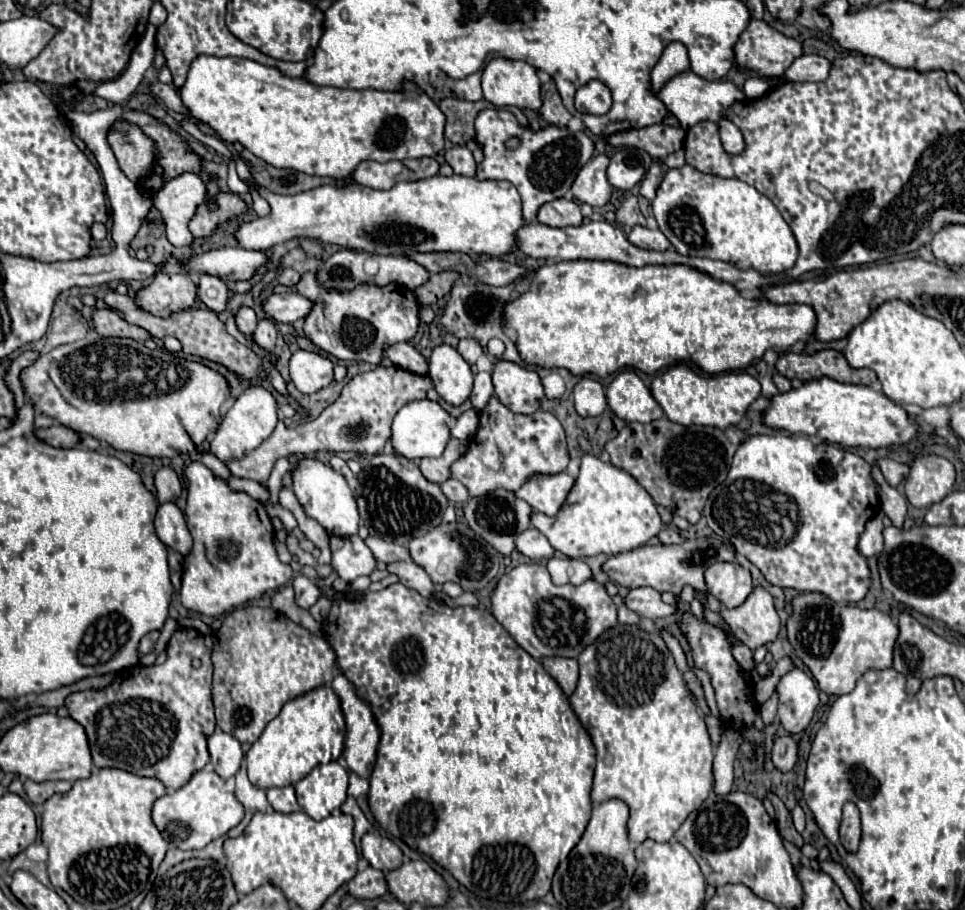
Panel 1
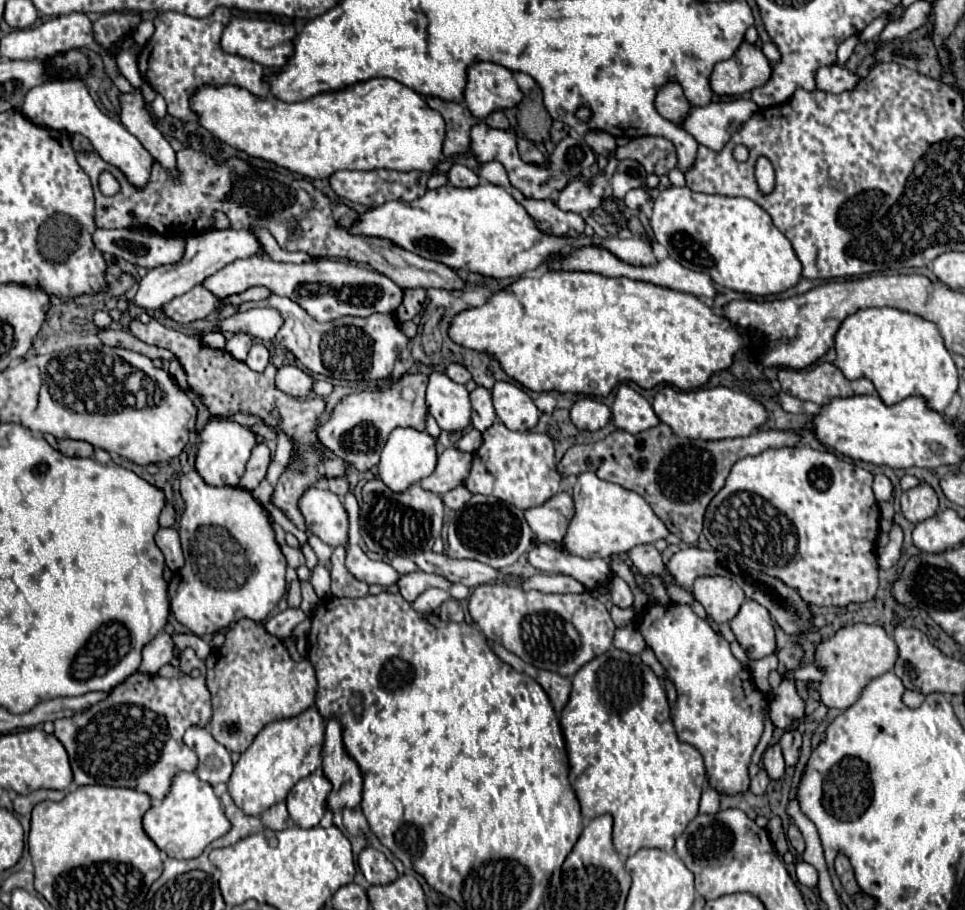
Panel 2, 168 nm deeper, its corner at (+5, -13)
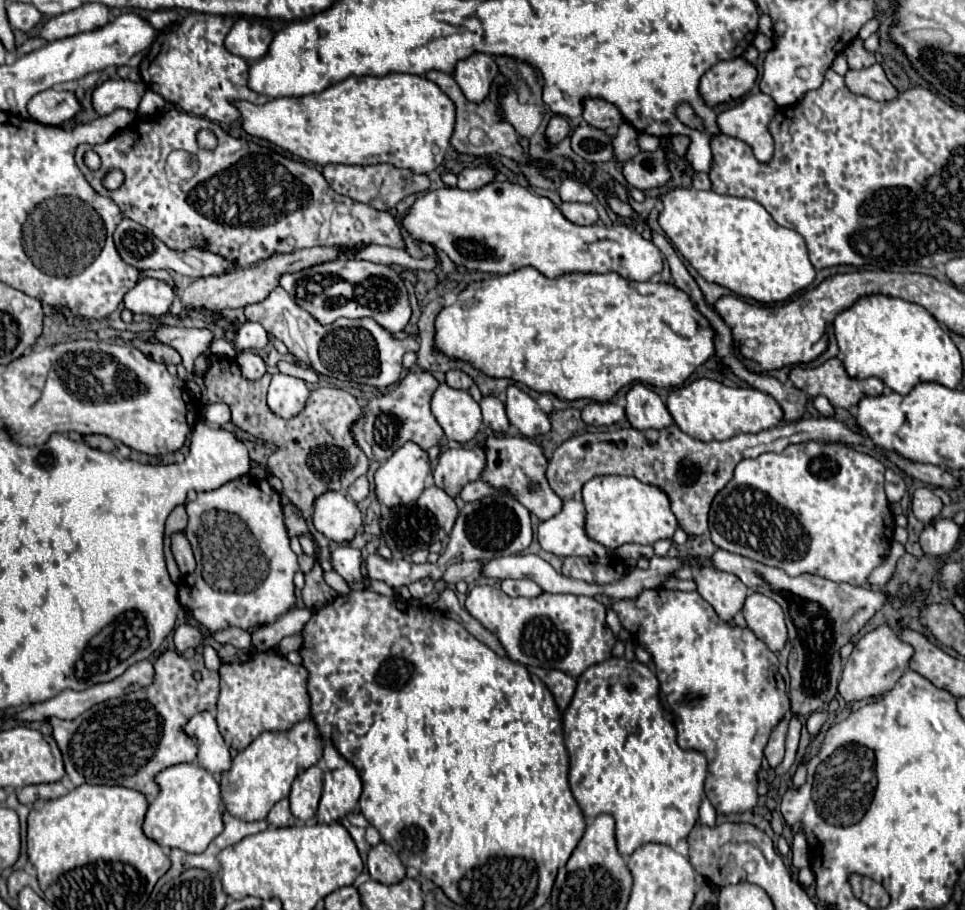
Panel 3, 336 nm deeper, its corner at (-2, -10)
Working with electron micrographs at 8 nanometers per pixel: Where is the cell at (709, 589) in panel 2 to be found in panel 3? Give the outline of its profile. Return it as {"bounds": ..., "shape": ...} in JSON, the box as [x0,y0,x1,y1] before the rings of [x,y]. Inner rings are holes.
{"bounds":[693,566,749,620],"shape":[[[703,566],[693,578],[697,582],[697,592],[715,608],[721,620],[731,620],[743,608],[749,588],[737,576]]]}

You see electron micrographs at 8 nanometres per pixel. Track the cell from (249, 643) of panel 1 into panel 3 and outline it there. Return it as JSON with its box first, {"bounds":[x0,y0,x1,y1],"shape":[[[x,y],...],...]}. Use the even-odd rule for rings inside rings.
{"bounds":[217,648,309,750],"shape":[[[275,648],[255,654],[251,652],[245,662],[223,662],[219,676],[221,694],[217,702],[217,724],[225,742],[235,750],[245,750],[265,730],[287,730],[309,718],[309,672],[301,664],[291,664]]]}

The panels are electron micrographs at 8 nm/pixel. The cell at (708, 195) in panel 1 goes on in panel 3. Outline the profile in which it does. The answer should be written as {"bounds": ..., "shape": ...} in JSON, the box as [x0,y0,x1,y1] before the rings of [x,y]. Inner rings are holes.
{"bounds":[659,188,815,304],"shape":[[[675,188],[663,196],[659,224],[675,250],[707,282],[721,284],[739,296],[765,304],[783,302],[815,278],[803,238],[779,226],[757,200]]]}

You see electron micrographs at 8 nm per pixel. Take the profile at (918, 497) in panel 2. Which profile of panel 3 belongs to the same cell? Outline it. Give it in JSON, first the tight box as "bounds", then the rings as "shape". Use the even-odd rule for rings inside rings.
{"bounds":[911,488,943,524],"shape":[[[917,488],[913,492],[913,500],[911,500],[911,510],[915,514],[917,520],[921,520],[923,524],[929,524],[933,522],[939,514],[941,514],[941,508],[943,508],[943,502],[939,496],[935,496],[929,488]]]}

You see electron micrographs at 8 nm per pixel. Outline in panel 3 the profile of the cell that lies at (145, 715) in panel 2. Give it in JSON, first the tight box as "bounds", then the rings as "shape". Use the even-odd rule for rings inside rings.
{"bounds":[49,652,219,802],"shape":[[[163,652],[155,662],[155,678],[149,686],[123,694],[119,698],[111,698],[103,704],[97,704],[89,712],[83,712],[81,716],[73,718],[73,720],[53,718],[49,722],[53,726],[53,738],[57,740],[61,754],[63,754],[65,772],[75,786],[79,786],[83,782],[85,784],[125,786],[125,788],[143,792],[147,796],[147,800],[151,802],[159,794],[155,776],[161,770],[175,766],[175,764],[197,760],[197,744],[181,732],[181,726],[197,712],[211,710],[217,702],[217,696],[219,696],[219,674],[205,668],[201,654],[195,654],[191,660],[183,660],[177,652]],[[193,672],[201,672],[203,678],[195,680]]]}

